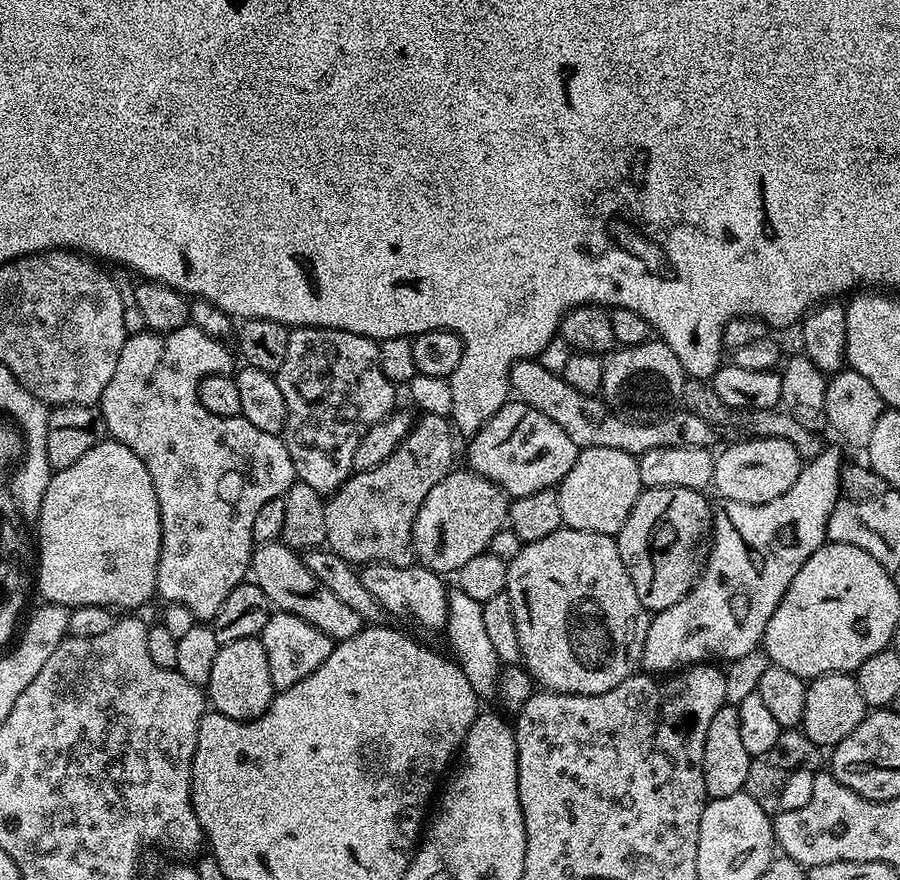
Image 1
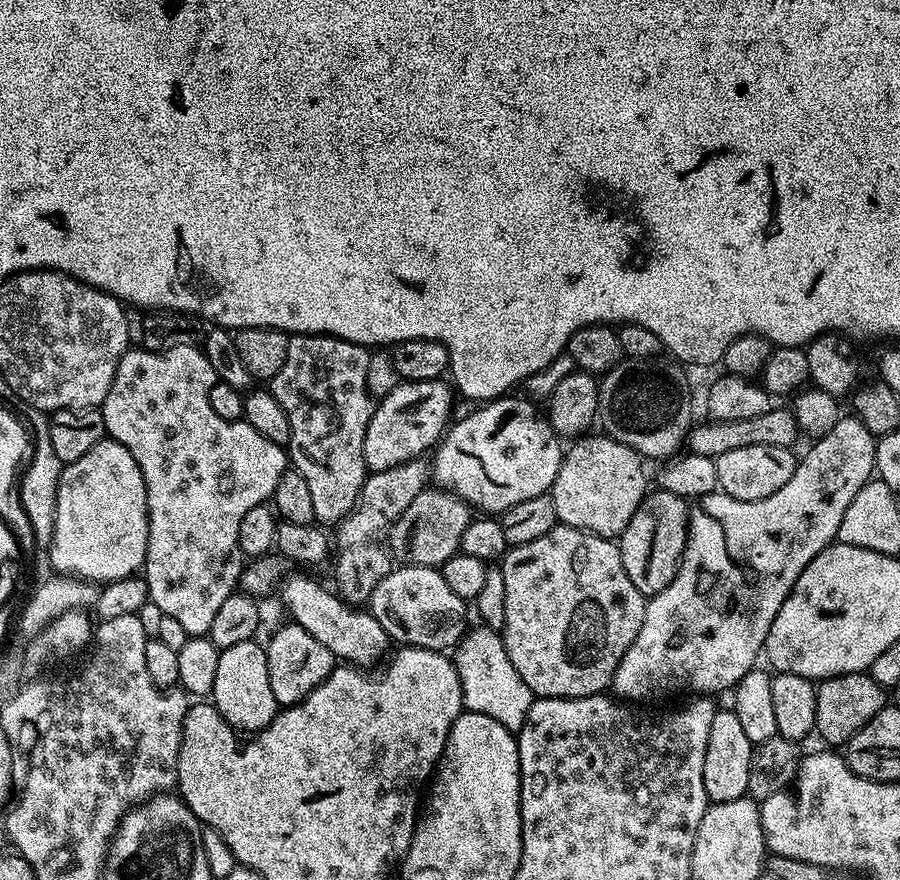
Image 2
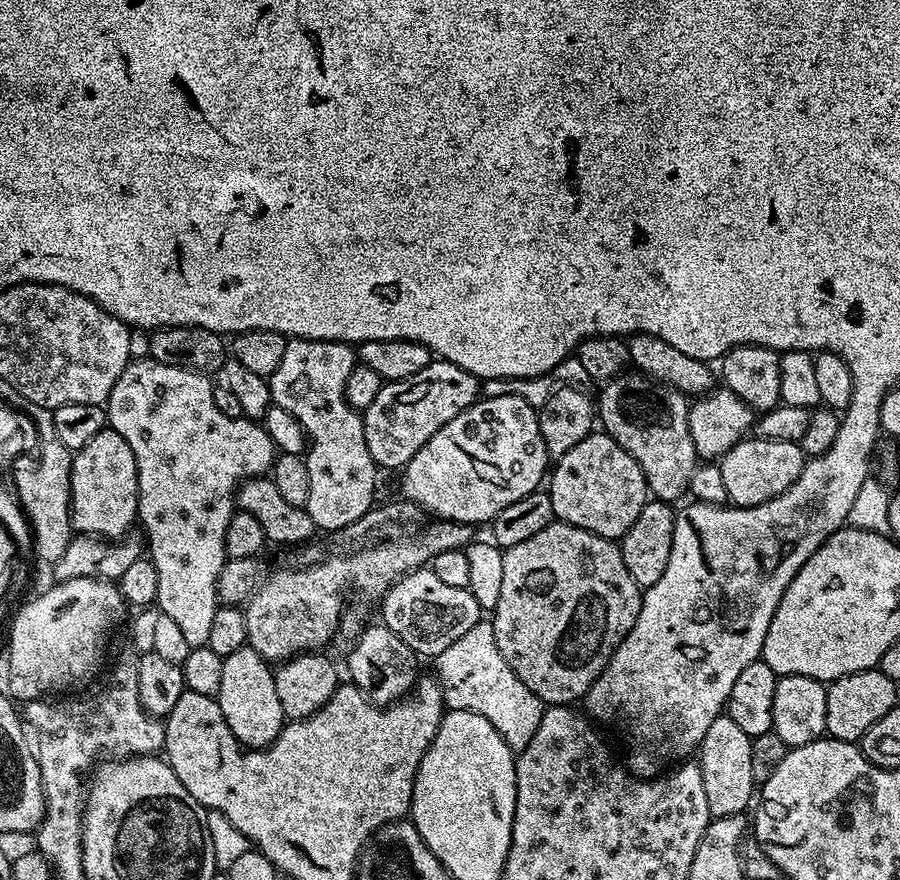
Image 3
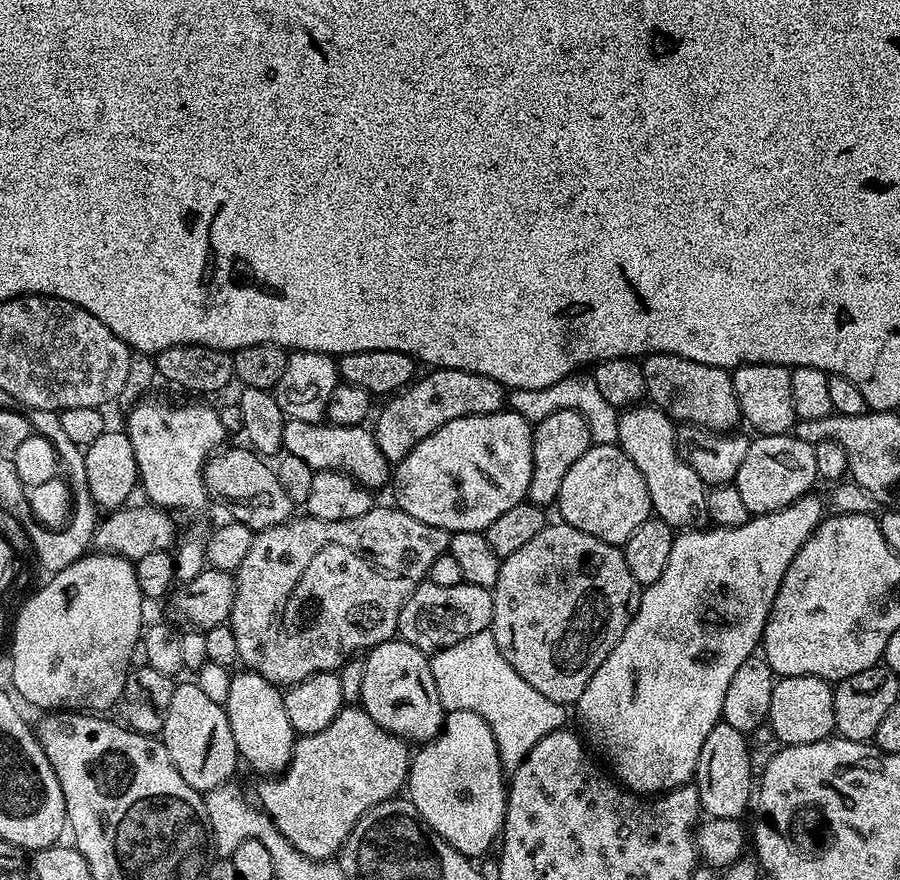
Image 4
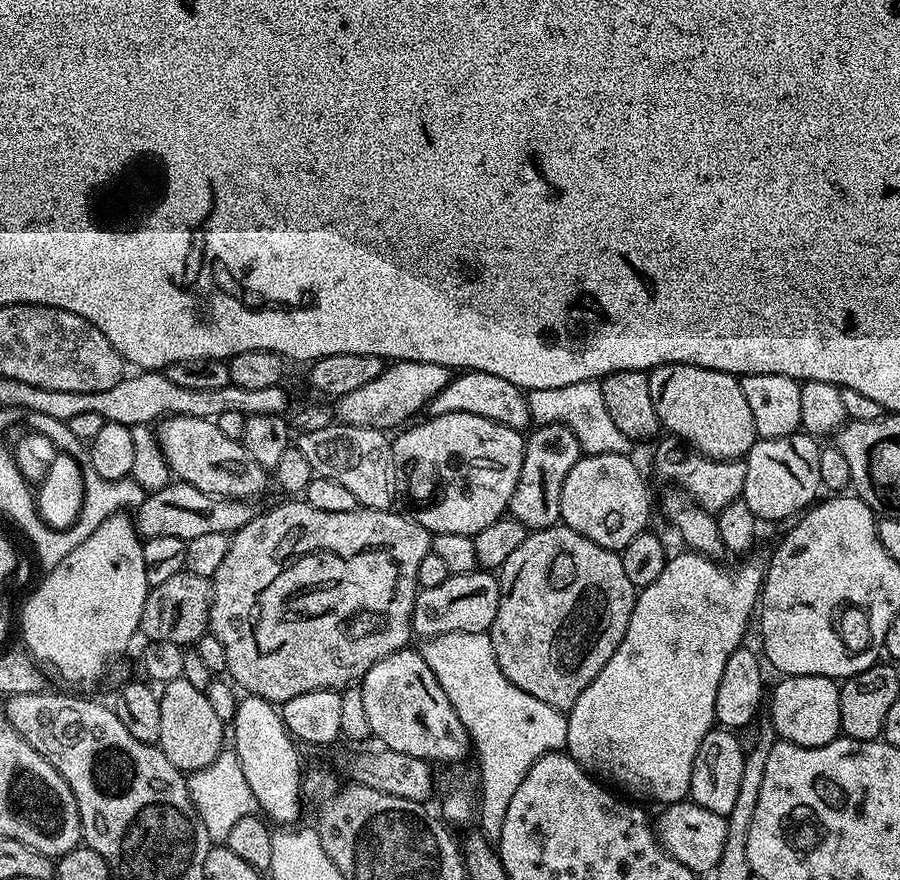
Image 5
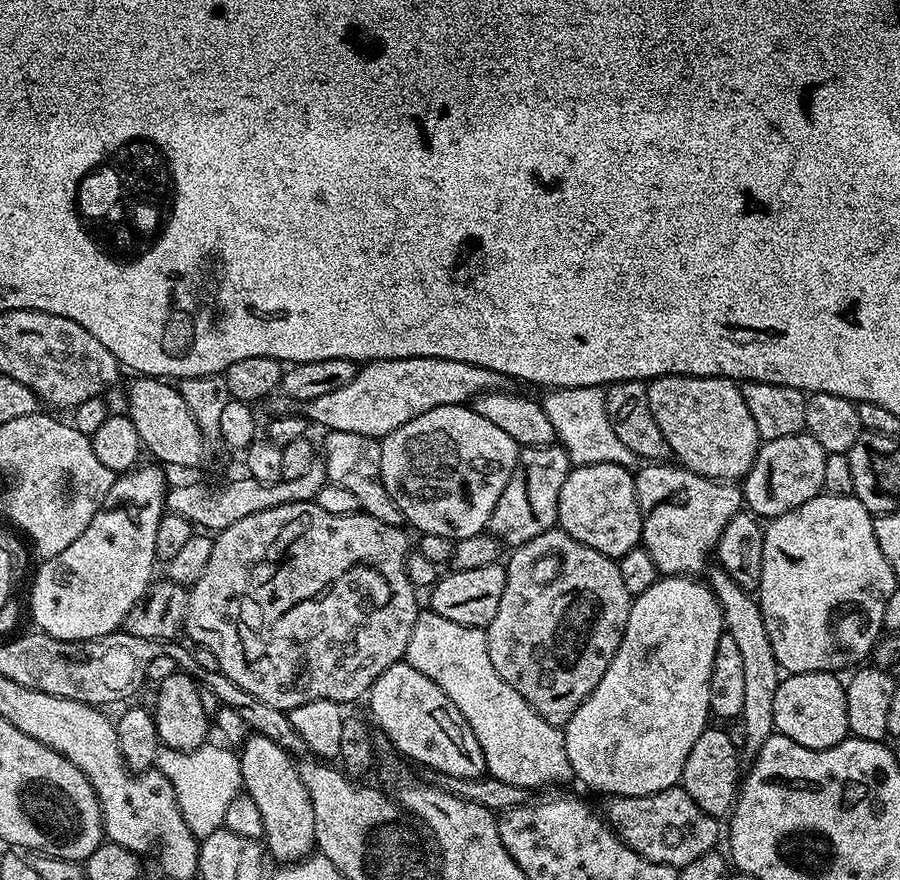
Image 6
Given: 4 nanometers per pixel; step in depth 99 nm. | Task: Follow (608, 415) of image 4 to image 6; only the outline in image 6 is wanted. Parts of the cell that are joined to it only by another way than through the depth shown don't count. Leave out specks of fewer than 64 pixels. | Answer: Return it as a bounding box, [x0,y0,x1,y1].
[542,387,638,470]

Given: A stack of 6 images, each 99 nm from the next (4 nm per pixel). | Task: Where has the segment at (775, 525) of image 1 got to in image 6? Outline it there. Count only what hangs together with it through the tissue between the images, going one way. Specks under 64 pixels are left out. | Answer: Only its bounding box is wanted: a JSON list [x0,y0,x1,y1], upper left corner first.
[563,576,725,796]

